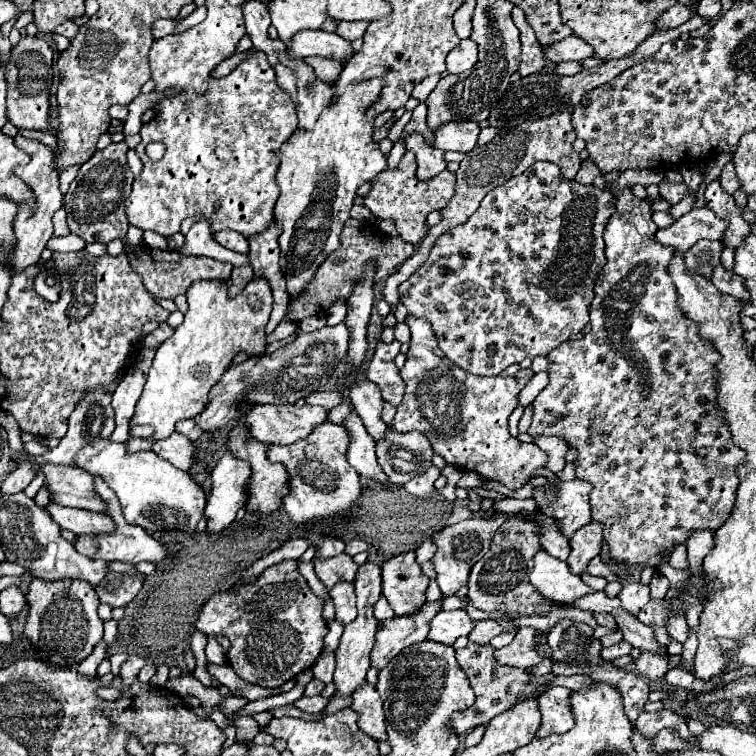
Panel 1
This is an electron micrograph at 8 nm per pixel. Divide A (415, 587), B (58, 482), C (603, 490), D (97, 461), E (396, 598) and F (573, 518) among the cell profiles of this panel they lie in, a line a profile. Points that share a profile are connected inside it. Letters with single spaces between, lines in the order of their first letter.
A E
B
C
D
F

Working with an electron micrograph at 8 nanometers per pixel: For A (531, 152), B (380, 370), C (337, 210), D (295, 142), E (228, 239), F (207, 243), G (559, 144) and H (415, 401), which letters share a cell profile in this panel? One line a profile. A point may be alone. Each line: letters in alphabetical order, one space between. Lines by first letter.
A G
B
C D
E
F
H

